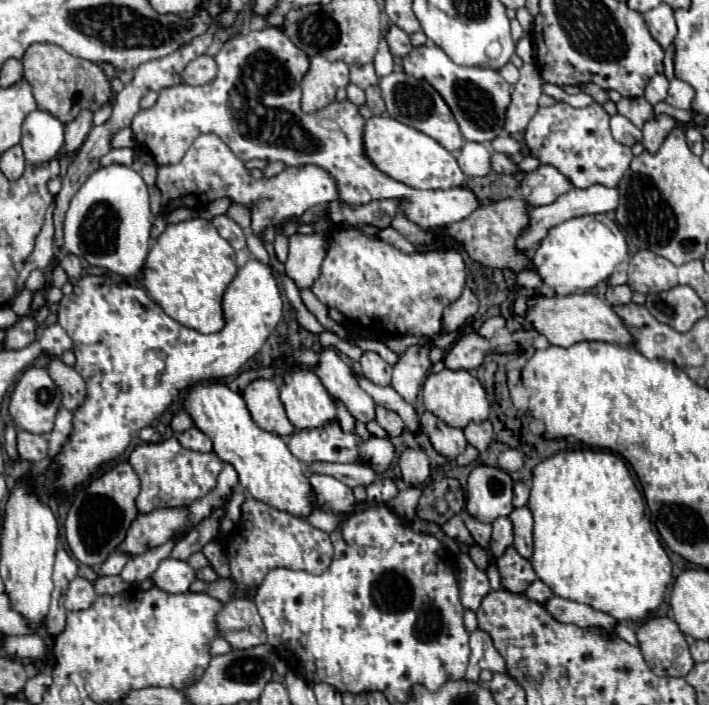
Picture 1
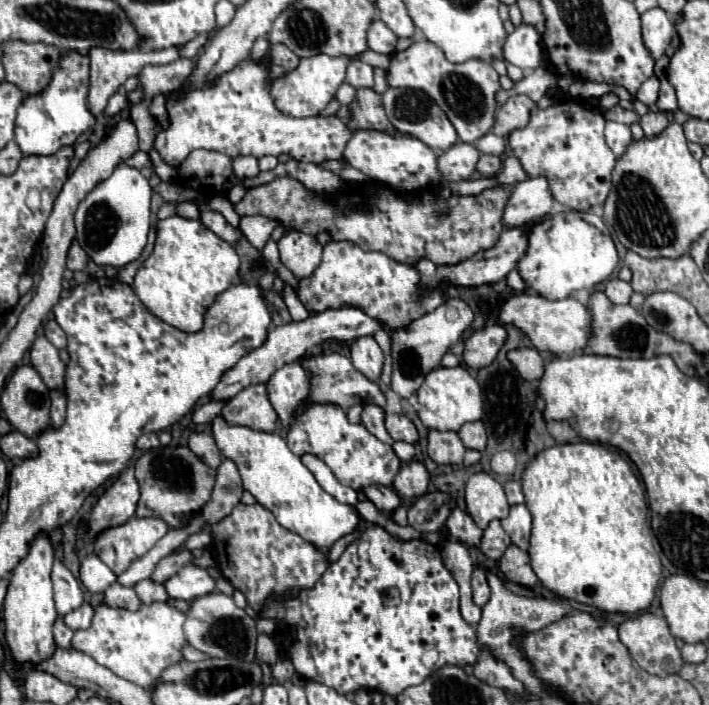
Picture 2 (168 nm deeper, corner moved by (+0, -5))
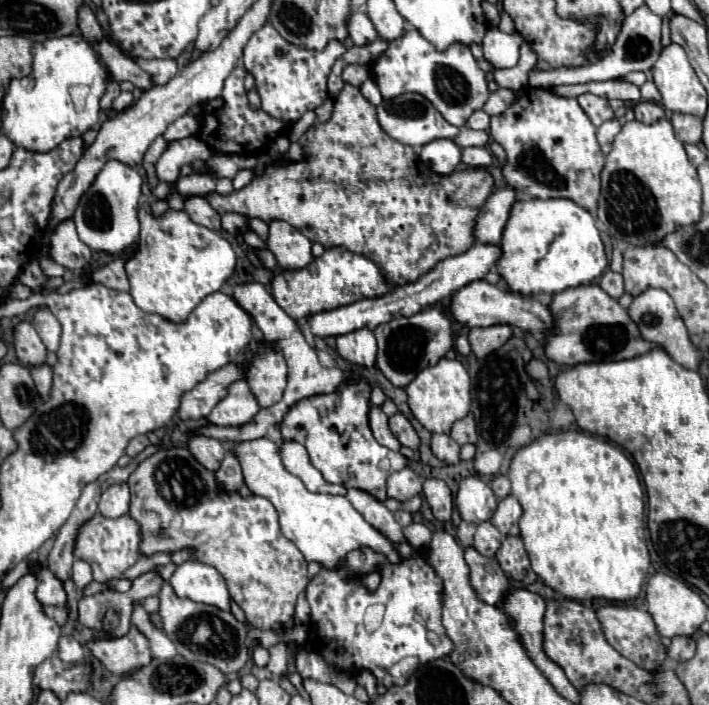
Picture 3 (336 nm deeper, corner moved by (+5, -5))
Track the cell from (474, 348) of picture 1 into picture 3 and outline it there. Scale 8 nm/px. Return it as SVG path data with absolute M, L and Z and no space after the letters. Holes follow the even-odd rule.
M496 324L488 328L472 328L468 338L472 344L472 352L476 358L484 358L496 348L502 348L512 336L512 328L508 324Z

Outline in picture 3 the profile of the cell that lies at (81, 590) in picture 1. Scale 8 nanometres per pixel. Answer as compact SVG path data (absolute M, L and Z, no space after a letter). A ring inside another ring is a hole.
M44 566L42 572L36 576L36 598L40 604L48 606L66 606L66 592L64 592L64 586L62 582Z

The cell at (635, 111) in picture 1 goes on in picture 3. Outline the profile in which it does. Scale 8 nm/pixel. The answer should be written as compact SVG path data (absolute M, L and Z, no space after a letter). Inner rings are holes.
M580 94L576 100L582 106L582 110L588 114L588 118L592 120L594 126L600 126L602 122L614 118L614 110L610 108L606 98L600 98L594 94Z

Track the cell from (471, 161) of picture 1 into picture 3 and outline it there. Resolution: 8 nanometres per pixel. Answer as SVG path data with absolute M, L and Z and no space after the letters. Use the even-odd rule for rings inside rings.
M432 140L420 150L420 160L438 174L450 174L460 164L460 148L452 140Z

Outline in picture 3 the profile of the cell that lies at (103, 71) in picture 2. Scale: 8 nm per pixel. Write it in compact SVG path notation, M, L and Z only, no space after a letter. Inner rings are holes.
M82 4L78 10L78 26L80 26L84 40L88 40L88 42L104 38L102 28L100 28L100 24L98 24L98 20L96 20L96 16L88 4Z

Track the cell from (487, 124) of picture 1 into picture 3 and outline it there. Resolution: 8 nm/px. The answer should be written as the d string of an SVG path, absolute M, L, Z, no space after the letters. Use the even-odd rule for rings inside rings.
M406 30L400 38L388 42L388 50L382 52L372 64L372 78L386 100L406 92L418 92L426 96L450 124L458 128L462 128L468 116L474 110L480 110L490 96L484 72L478 68L466 44L456 42L444 52L438 52L420 36L418 30Z

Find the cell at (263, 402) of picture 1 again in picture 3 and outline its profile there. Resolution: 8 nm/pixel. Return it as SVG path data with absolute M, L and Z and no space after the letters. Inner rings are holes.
M236 380L228 386L228 394L214 406L208 422L218 426L242 426L258 414L258 402L244 380Z

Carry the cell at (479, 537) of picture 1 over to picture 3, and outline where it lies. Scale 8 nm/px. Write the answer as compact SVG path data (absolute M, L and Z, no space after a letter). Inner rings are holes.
M428 478L424 480L424 490L422 490L426 502L430 504L432 508L432 514L436 520L440 522L446 522L450 520L452 516L452 494L450 494L450 488L446 486L444 480L436 480L436 478Z

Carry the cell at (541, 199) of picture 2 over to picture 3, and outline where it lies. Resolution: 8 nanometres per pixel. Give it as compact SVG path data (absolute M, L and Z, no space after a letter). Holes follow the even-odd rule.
M508 186L492 192L476 216L474 238L482 244L500 244L514 202L516 202L516 192Z

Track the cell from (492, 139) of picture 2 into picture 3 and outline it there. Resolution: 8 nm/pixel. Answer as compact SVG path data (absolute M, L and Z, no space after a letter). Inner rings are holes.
M460 130L460 134L454 138L454 144L456 146L486 146L488 144L488 134L482 132L482 130Z

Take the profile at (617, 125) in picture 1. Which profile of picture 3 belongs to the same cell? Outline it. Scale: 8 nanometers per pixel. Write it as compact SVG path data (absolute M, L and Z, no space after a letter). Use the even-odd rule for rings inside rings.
M608 120L604 122L602 126L598 126L596 130L596 136L598 136L598 142L600 142L600 148L602 148L602 154L608 154L610 148L612 148L612 142L616 138L616 134L620 132L620 122L618 120Z

